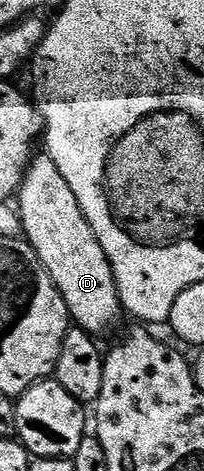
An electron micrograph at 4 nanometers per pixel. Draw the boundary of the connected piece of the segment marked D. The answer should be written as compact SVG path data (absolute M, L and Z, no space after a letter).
M48 153L34 154L29 169L25 173L25 180L21 182L19 200L21 199L21 227L24 238L29 240L35 249L39 261L47 269L51 281L59 289L63 301L67 301L70 320L76 326L82 327L94 337L101 337L108 327L113 327L123 316L121 298L117 292L117 282L113 276L111 265L107 261L107 253L103 253L103 245L95 237L79 201L75 201L75 193L71 193L71 185L63 181L63 173L55 165L55 161Z

